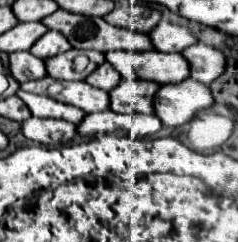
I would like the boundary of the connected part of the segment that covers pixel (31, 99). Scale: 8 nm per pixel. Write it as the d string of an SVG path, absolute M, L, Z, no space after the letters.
M18 90L16 96L24 100L32 116L36 118L60 118L60 120L78 124L86 116L84 112L78 112L78 108L70 108L70 104L62 104L50 96L38 96L38 94L22 92L22 90Z

